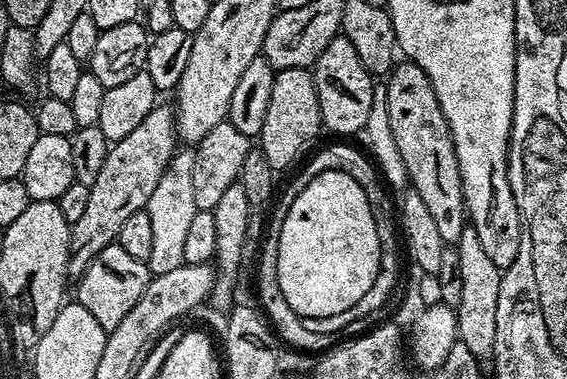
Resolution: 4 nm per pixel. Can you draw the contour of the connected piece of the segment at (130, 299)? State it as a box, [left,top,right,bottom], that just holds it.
[75,244,150,332]

